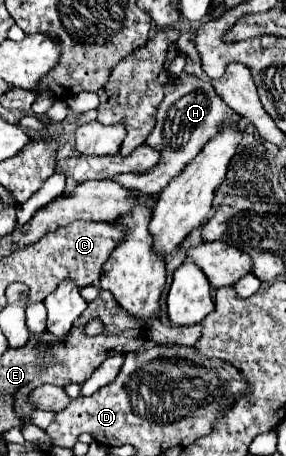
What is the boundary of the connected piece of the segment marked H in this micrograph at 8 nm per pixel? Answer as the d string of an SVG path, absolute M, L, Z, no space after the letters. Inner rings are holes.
M189 73L171 75L165 85L165 99L157 109L155 129L147 139L147 145L155 147L161 153L161 161L151 171L131 173L131 175L121 173L111 177L111 181L119 183L123 189L131 191L133 195L159 195L163 187L175 175L179 175L179 171L183 171L183 167L199 153L199 147L203 147L203 143L211 139L211 135L219 133L219 123L223 119L239 121L241 117L235 111L231 111L231 107L227 107L223 99L219 99L211 83L205 83ZM173 107L175 107L175 115L173 115Z

